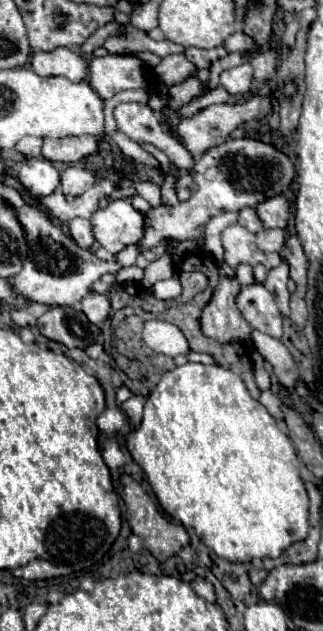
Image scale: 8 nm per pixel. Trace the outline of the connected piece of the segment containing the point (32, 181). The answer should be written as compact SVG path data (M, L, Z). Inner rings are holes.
M28 158L18 168L18 180L34 196L46 196L60 184L60 172L46 158Z

